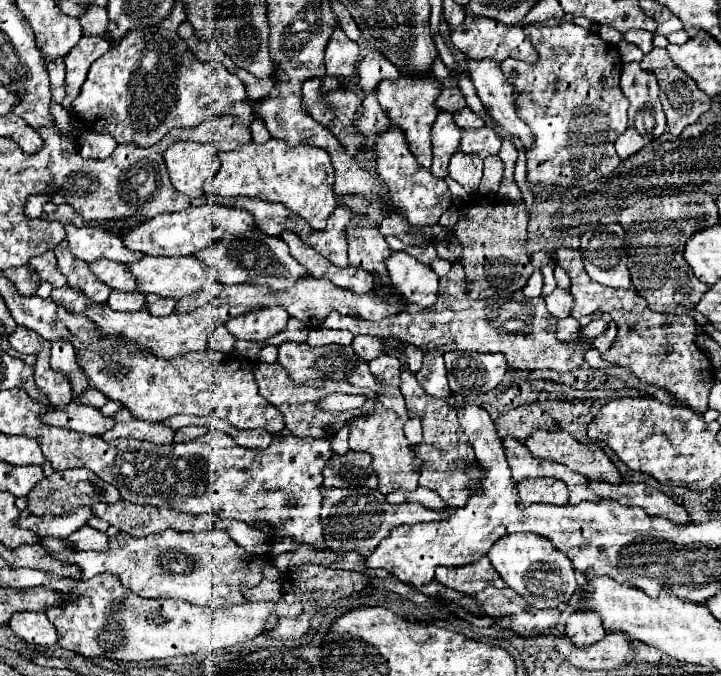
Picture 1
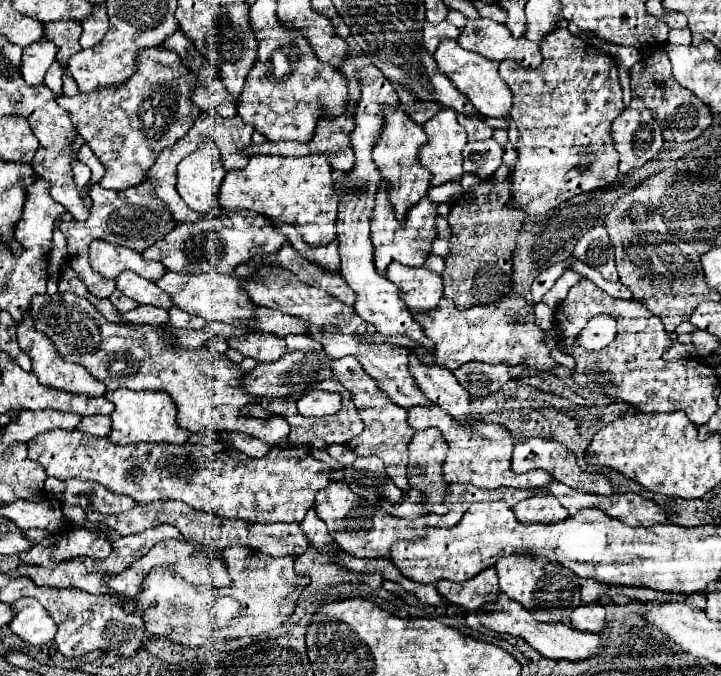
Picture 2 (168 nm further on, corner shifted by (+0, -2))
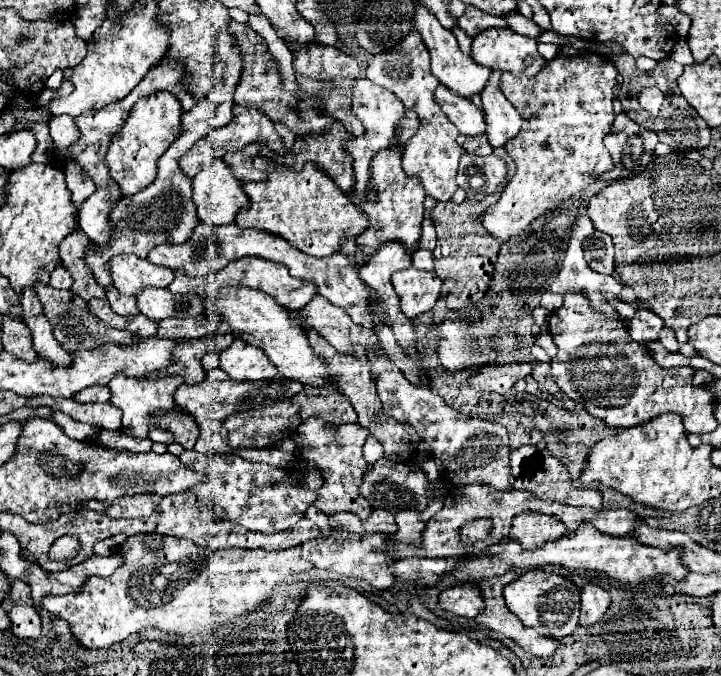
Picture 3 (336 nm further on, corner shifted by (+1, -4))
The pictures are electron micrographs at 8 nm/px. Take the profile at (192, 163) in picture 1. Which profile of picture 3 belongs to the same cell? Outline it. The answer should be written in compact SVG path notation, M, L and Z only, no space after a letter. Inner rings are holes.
M221 158L203 164L191 178L191 186L197 216L207 224L231 224L239 208L247 206L241 182L231 174Z

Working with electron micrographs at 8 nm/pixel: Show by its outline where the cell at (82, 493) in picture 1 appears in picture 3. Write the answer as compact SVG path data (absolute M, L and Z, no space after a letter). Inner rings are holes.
M135 494L121 496L117 502L111 502L105 510L109 518L139 518L149 516L155 510L155 502L151 494Z

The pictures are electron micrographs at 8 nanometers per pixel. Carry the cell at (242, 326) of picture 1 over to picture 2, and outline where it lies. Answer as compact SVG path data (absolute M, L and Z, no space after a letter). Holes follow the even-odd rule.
M250 332L238 338L228 338L228 346L248 358L254 358L256 362L276 362L286 352L284 338L262 332Z

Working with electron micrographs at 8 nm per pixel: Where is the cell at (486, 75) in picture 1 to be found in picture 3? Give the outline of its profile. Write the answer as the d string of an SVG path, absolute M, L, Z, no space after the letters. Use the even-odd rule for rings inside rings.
M417 4L417 10L415 10L415 28L421 32L423 42L429 50L429 54L431 54L431 72L441 84L445 84L451 92L455 92L459 96L465 96L465 98L483 92L483 88L489 80L491 68L483 68L483 66L475 64L469 54L463 54L459 50L459 44L457 44L453 32L443 28L439 24L439 20L435 16L431 16L431 12L427 12L427 8L423 8L419 4Z

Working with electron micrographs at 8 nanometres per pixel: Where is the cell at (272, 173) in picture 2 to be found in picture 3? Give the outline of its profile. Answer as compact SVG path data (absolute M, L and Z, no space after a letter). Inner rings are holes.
M267 156L253 160L255 170L265 174L261 182L243 182L241 188L249 196L249 206L241 208L235 224L239 228L257 228L285 238L291 246L311 256L329 256L339 250L343 236L359 236L367 226L367 214L357 208L341 188L319 170L315 164L305 164L303 170L291 170L287 164L277 164Z

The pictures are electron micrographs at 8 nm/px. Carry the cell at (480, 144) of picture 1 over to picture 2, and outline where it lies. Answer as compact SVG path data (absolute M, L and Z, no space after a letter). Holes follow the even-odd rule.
M496 140L486 142L468 142L462 156L464 156L464 172L474 174L480 180L490 178L502 164L504 146L500 146Z

